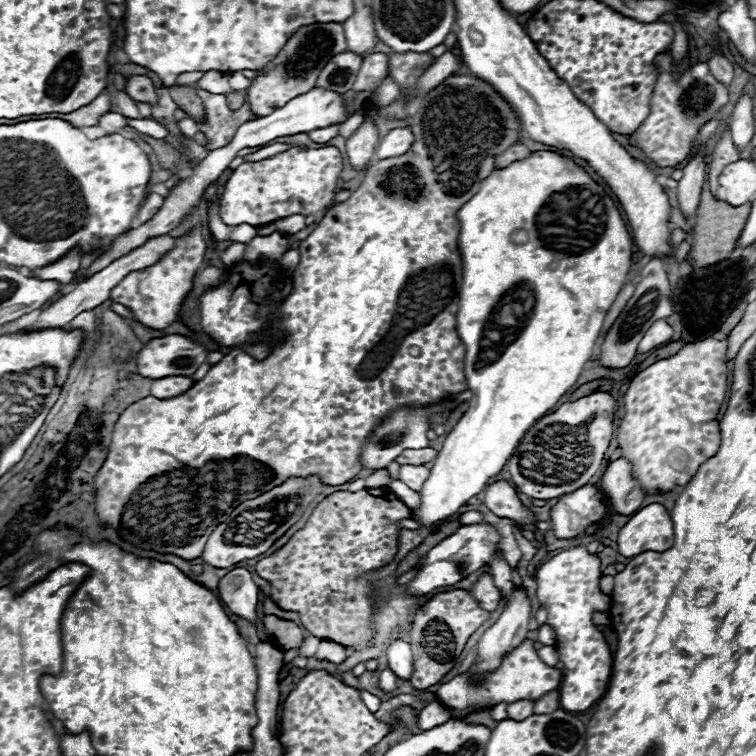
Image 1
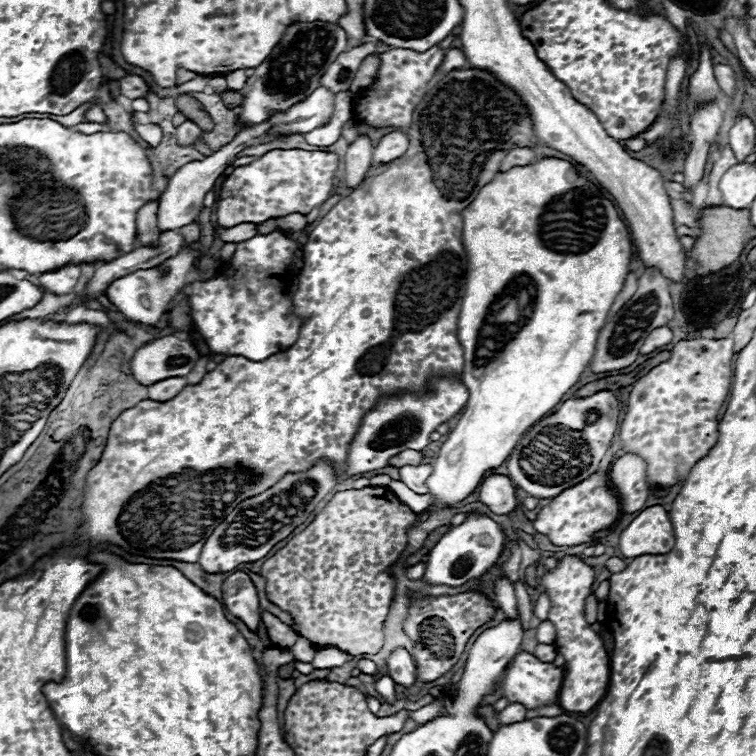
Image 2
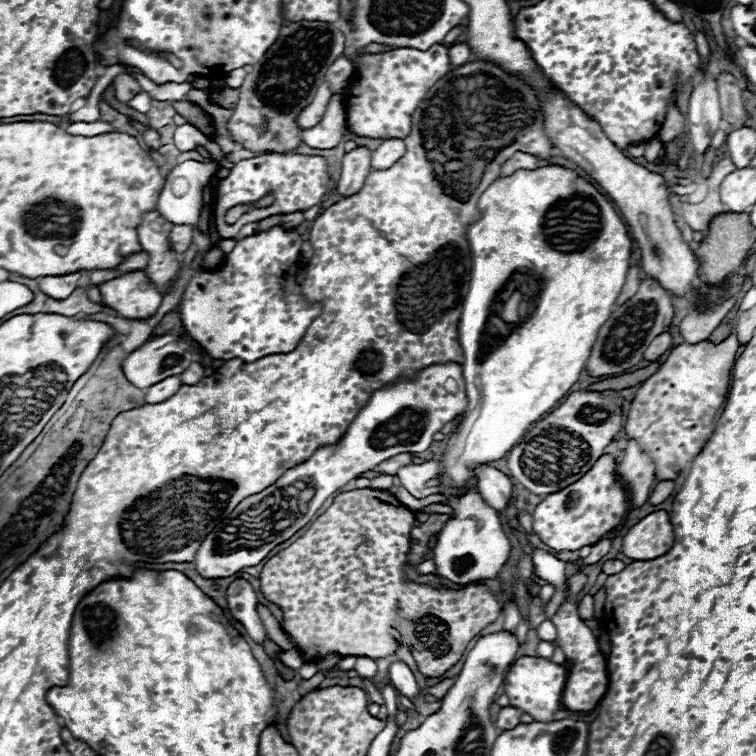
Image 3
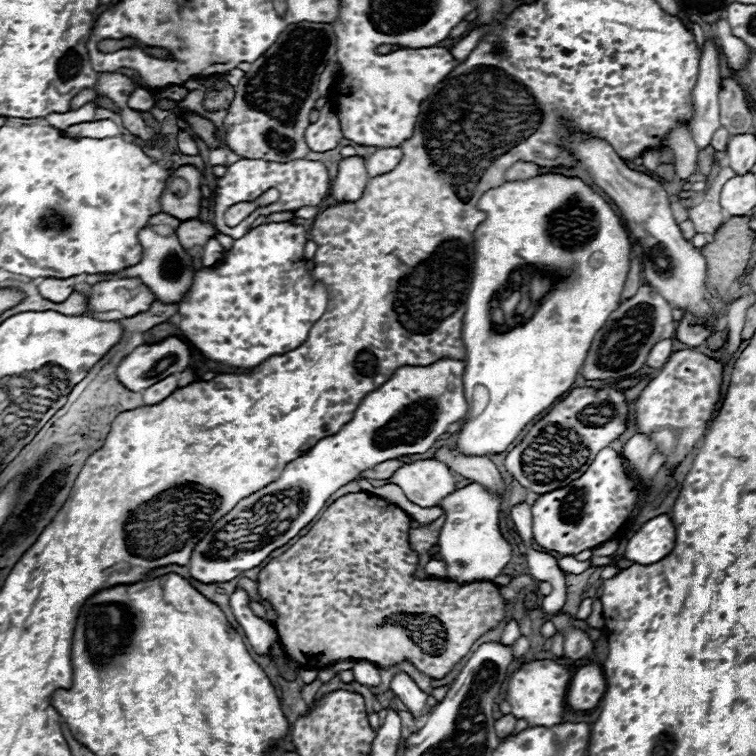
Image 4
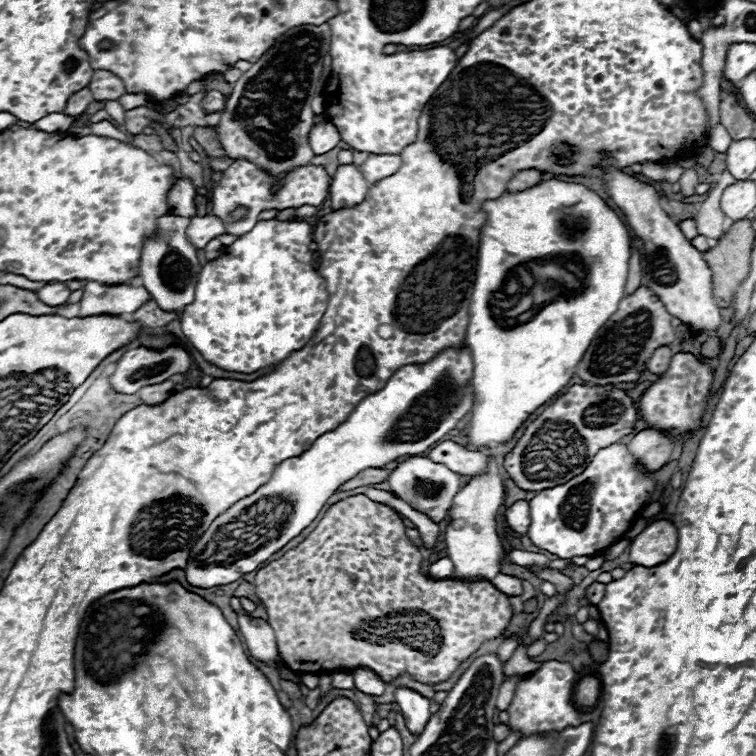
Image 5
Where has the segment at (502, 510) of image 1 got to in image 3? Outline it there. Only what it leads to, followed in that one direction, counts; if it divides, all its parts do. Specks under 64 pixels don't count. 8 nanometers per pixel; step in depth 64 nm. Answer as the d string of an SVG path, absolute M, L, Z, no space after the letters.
M482 466L474 470L474 476L478 488L482 490L482 498L498 512L506 510L512 498L512 480L492 466Z

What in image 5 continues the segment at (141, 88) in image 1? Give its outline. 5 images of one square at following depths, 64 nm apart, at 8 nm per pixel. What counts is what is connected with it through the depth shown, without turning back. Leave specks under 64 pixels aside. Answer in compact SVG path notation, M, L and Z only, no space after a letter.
M96 70L88 88L92 90L94 100L118 100L126 94L124 82L108 70Z

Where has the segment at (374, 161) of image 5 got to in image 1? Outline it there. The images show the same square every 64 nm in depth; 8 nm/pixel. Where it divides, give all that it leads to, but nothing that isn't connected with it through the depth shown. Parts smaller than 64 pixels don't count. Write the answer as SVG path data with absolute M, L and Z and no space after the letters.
M396 128L396 130L390 130L380 142L378 142L378 148L376 148L376 158L378 160L384 160L384 158L390 158L390 156L402 156L406 154L414 144L414 134L410 128Z

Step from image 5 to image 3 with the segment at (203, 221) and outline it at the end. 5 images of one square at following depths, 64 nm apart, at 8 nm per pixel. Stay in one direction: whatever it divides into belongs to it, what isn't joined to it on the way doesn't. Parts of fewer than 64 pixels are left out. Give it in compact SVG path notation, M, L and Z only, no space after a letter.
M174 226L168 234L168 240L176 252L184 252L192 240L192 228L190 226Z

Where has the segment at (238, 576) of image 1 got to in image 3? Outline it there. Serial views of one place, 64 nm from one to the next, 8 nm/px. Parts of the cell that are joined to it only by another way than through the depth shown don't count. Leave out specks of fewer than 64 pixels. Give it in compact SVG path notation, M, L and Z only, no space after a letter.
M236 578L226 588L226 602L230 614L246 628L248 636L254 642L262 642L266 638L266 628L258 616L258 598L252 584L244 578Z

